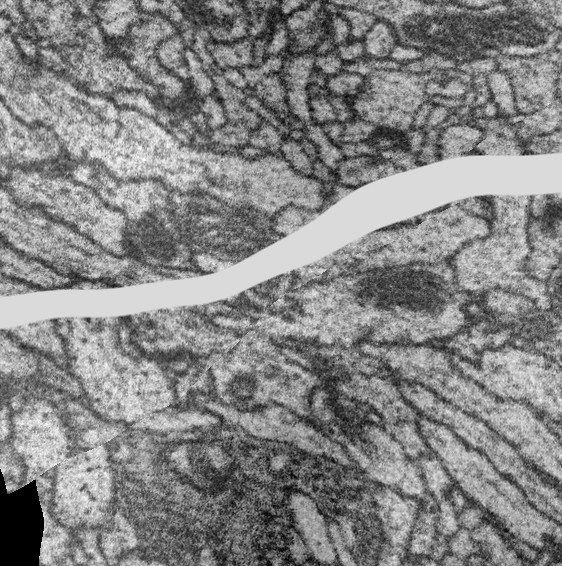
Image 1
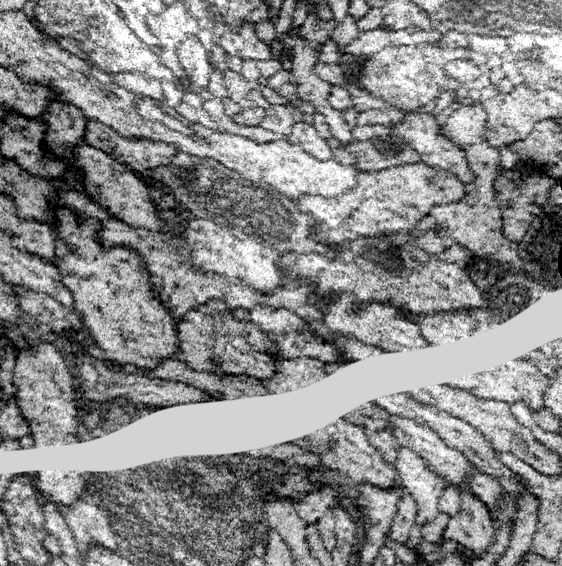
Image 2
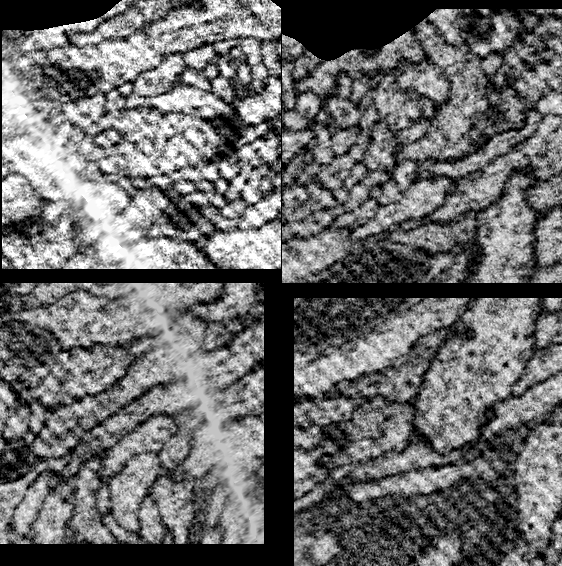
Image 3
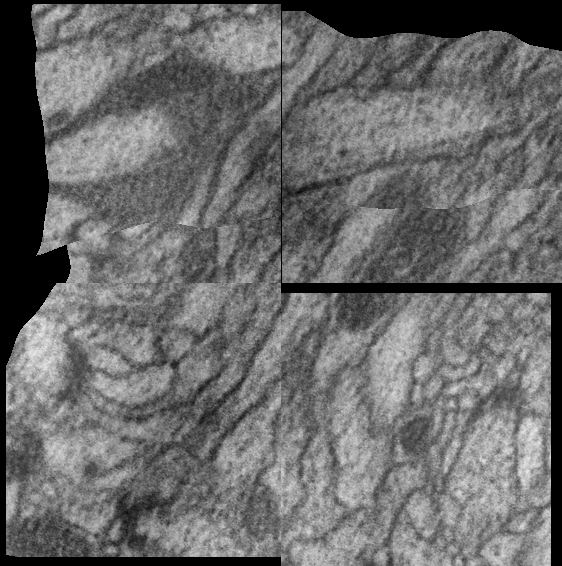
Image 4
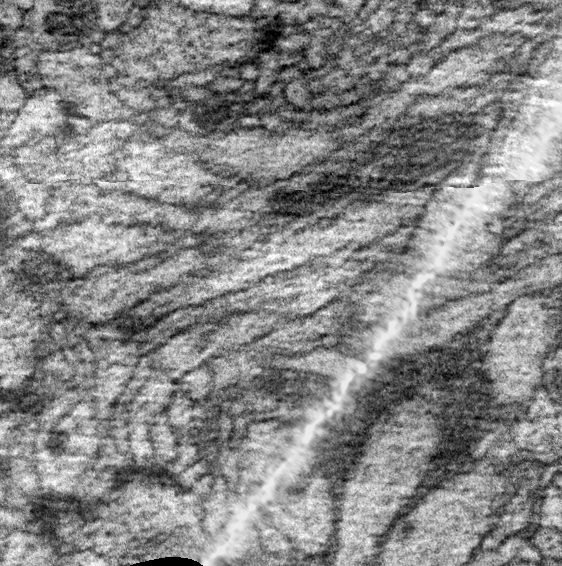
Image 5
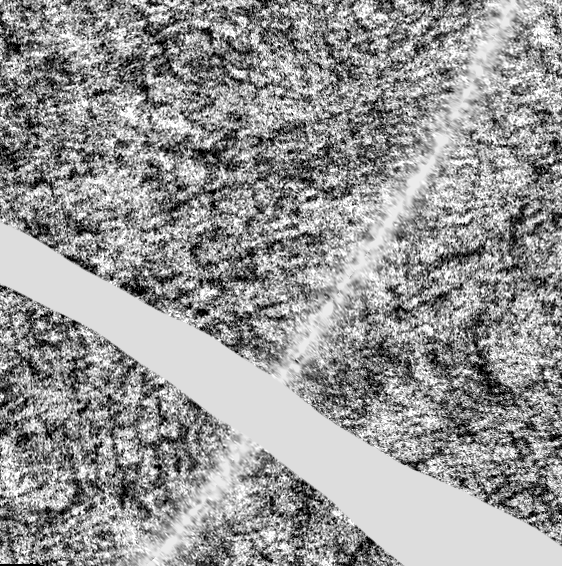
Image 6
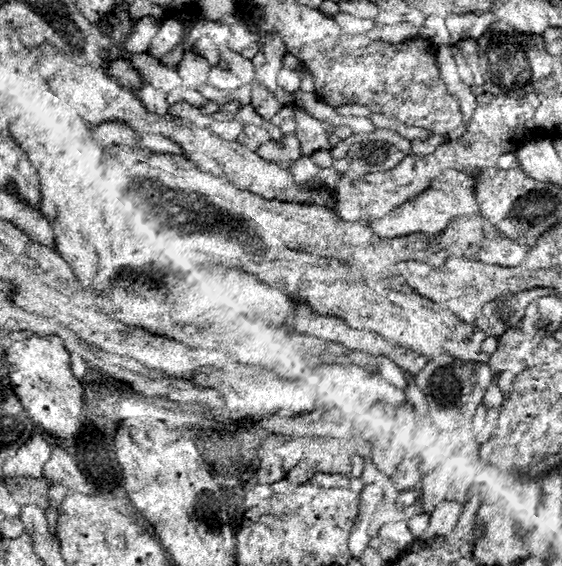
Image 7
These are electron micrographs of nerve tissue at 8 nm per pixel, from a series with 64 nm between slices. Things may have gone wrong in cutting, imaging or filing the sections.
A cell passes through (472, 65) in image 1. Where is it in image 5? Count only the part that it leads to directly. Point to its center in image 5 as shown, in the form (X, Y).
(113, 3)

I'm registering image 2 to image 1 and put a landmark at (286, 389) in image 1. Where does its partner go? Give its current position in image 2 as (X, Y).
(260, 364)

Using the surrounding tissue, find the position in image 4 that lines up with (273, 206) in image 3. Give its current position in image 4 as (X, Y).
(440, 348)

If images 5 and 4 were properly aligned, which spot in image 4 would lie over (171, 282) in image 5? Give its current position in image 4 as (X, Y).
(271, 386)

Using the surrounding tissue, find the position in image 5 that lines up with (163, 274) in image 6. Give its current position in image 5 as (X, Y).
(157, 313)

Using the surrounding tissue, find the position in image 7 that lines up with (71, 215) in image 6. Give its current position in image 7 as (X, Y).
(484, 301)

